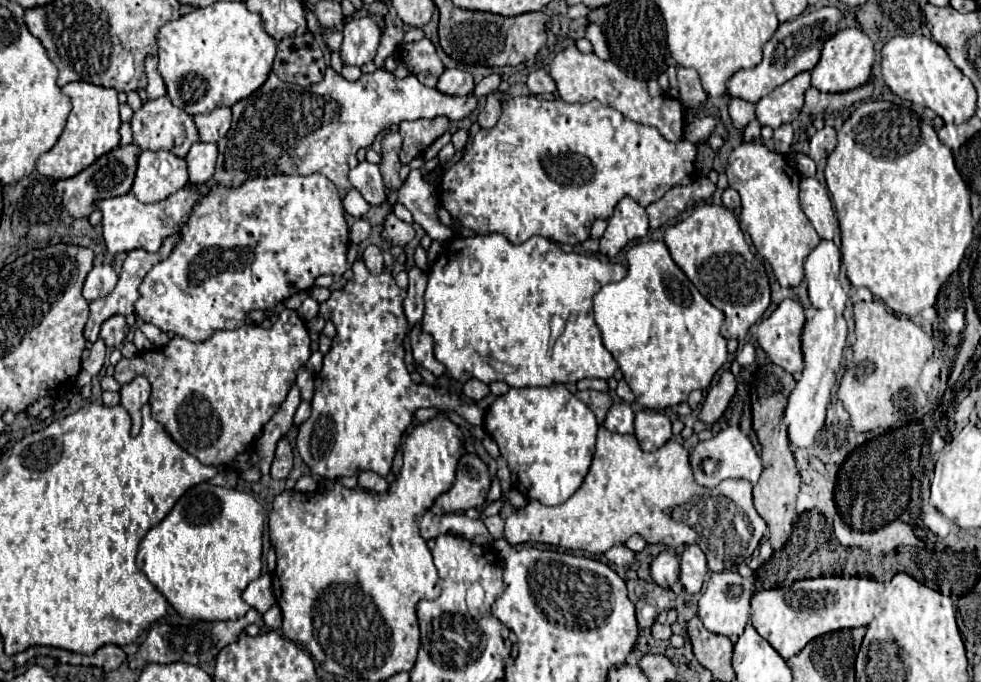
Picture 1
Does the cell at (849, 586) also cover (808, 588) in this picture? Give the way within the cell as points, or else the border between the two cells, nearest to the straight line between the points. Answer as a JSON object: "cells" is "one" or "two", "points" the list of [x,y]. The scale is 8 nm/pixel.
{"cells":"one","points":[[828,584]]}

